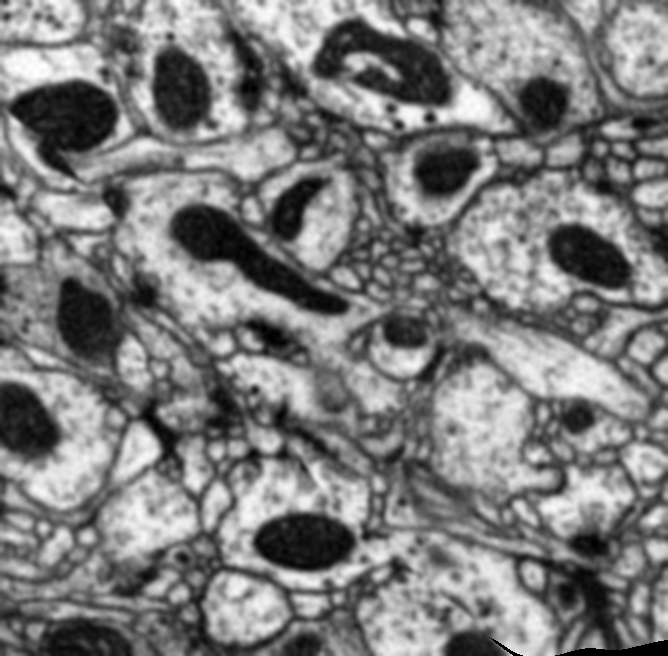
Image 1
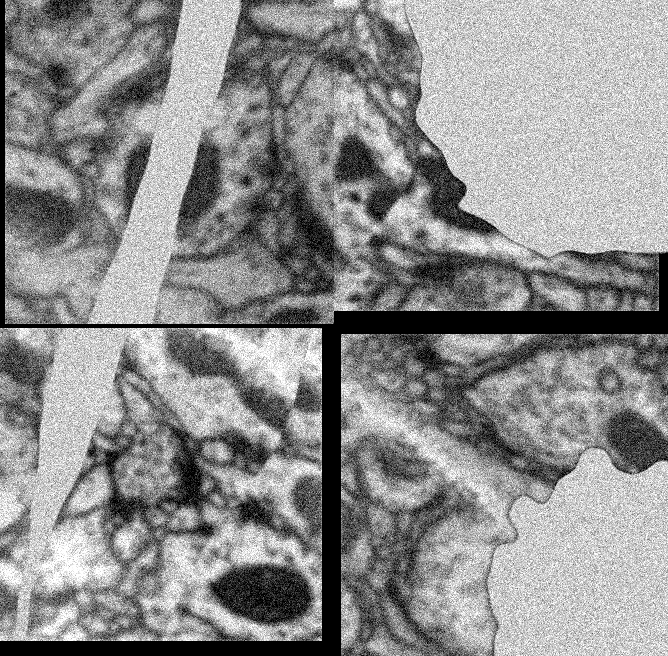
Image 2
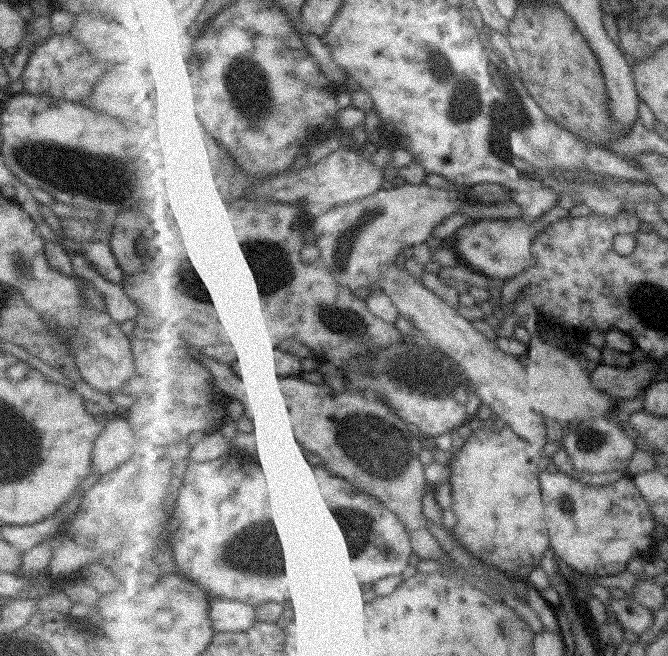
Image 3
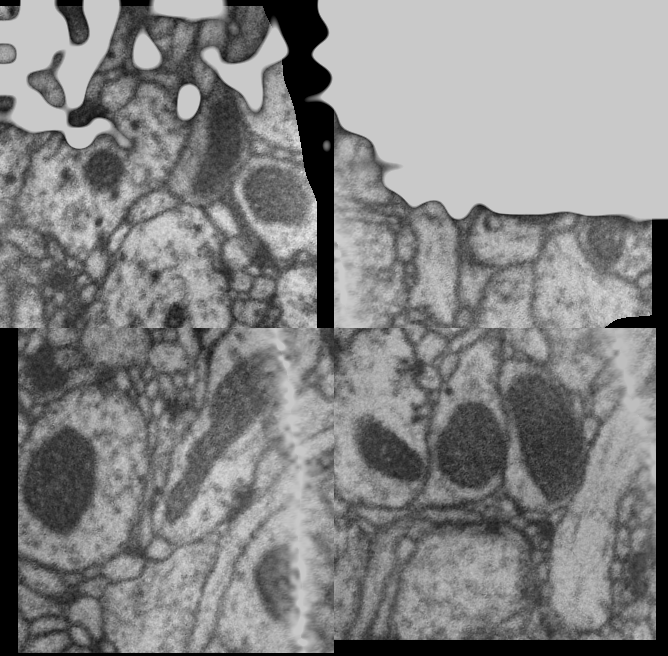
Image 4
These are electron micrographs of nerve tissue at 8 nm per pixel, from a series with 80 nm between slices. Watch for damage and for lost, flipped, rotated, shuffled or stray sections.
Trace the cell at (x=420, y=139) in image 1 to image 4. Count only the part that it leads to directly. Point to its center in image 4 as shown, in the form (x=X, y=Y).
(x=350, y=168)

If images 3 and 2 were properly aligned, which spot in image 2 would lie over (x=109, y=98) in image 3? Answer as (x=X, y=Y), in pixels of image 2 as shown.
(x=41, y=142)

